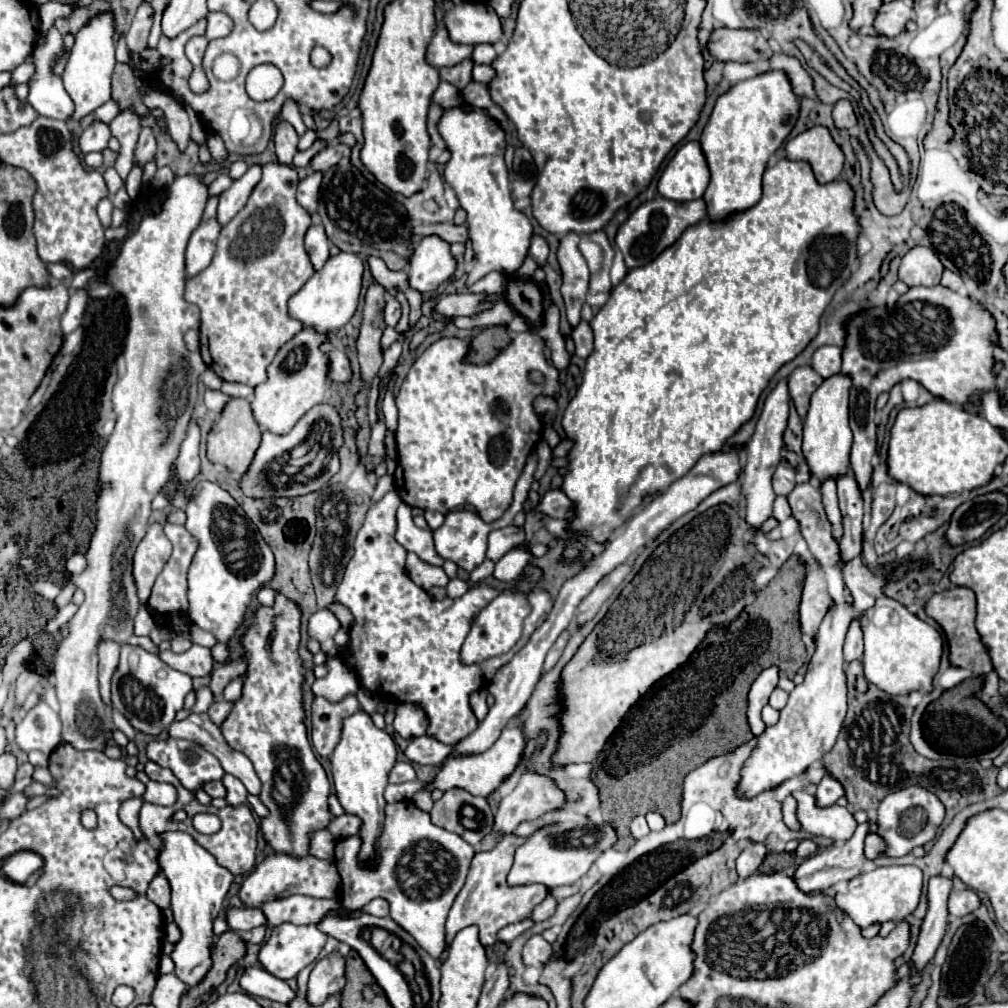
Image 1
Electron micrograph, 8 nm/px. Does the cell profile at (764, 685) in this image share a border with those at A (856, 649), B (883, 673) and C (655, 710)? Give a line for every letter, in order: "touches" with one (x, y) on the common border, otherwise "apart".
A: apart
B: apart
C: touches (749, 692)

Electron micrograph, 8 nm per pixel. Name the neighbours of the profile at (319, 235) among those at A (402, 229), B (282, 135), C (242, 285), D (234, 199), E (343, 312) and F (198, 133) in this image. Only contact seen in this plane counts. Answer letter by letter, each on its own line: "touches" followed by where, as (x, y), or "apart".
A: touches (325, 231)
B: apart
C: touches (305, 248)
D: apart
E: touches (323, 264)
F: apart

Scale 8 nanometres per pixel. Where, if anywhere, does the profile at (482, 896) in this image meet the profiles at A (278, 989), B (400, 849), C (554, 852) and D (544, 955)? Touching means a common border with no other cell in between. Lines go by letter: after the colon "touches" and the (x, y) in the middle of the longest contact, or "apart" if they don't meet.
A: apart
B: touches (455, 898)
C: touches (526, 883)
D: apart

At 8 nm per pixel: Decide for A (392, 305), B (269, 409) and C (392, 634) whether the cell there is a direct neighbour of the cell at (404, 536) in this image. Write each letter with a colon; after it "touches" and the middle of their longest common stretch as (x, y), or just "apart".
A: apart
B: apart
C: touches (395, 530)

